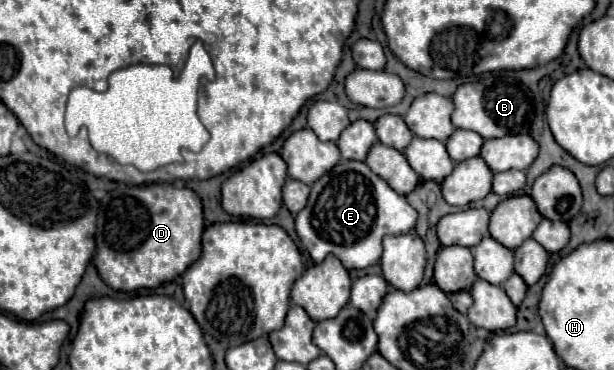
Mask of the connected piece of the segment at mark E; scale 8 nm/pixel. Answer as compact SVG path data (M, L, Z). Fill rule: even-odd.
M339 161L329 173L325 173L319 181L313 183L307 205L295 217L295 229L299 241L311 255L315 263L321 263L327 255L335 255L341 259L345 269L365 269L375 265L381 257L381 239L385 235L403 235L413 229L417 221L417 211L407 203L407 199L395 193L381 177L377 177L363 161Z

